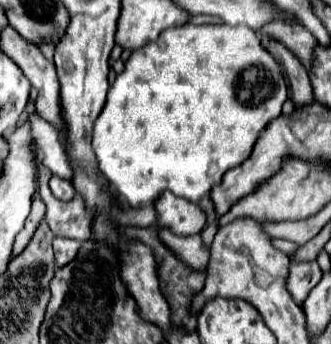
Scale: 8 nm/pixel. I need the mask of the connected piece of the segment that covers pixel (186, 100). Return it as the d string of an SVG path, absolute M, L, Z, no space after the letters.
M222 23L222 25L182 25L182 27L166 29L160 33L160 37L156 41L150 41L148 45L144 45L142 49L138 49L130 55L124 71L116 77L114 85L108 91L106 105L94 123L94 135L92 135L92 149L98 159L98 169L112 183L116 193L124 201L128 201L132 207L150 205L164 189L168 189L174 195L184 197L188 201L198 201L202 195L206 195L210 191L210 187L214 183L218 183L222 179L222 175L228 169L242 165L242 161L246 161L252 155L254 143L258 141L260 133L268 127L270 121L274 121L282 115L282 105L286 99L288 99L288 85L284 79L282 67L272 57L272 53L264 47L264 43L260 41L260 35L254 33L250 27L246 27L246 25L232 27L232 25Z

